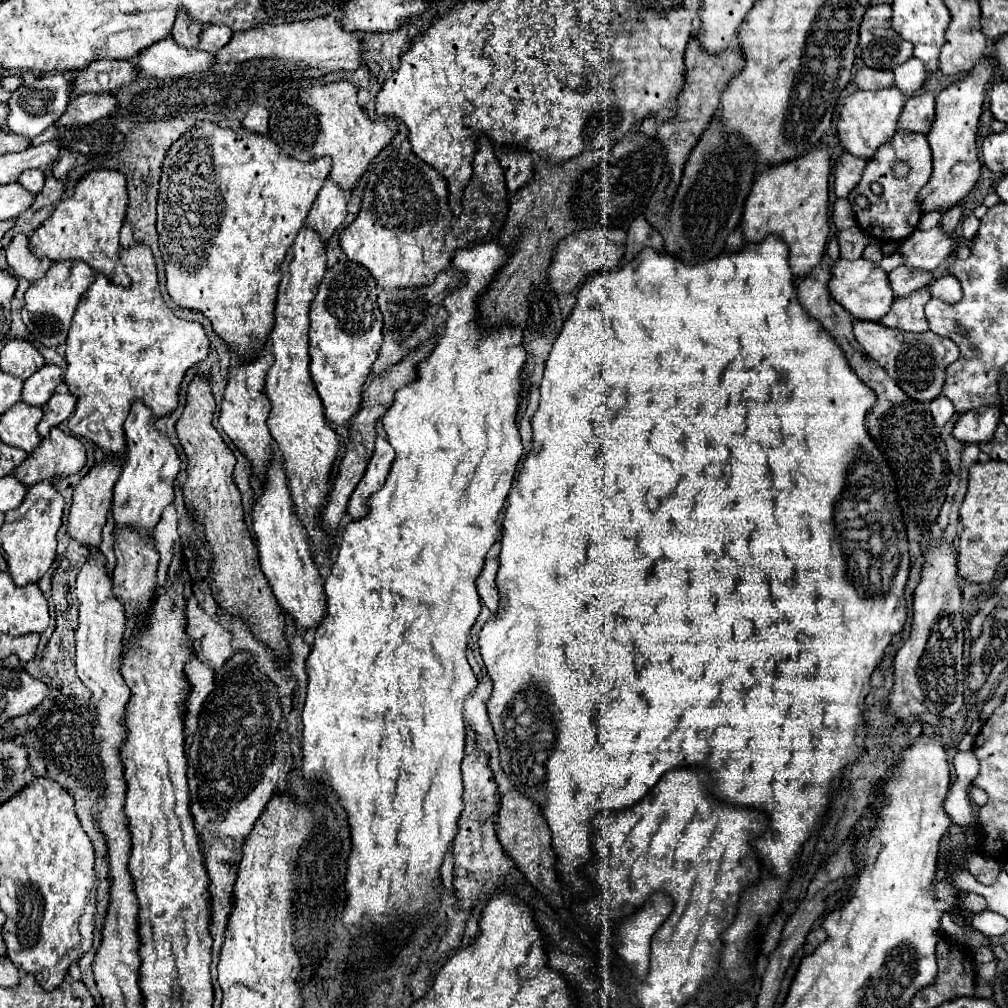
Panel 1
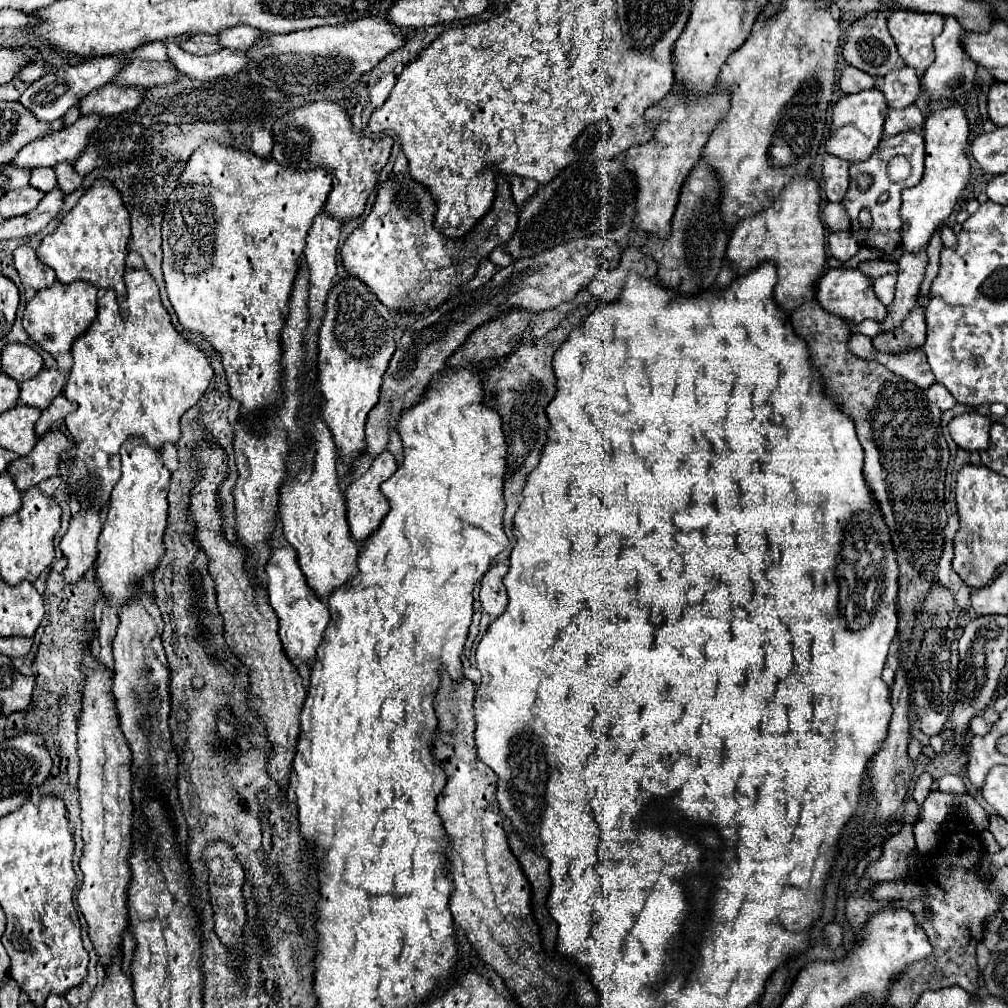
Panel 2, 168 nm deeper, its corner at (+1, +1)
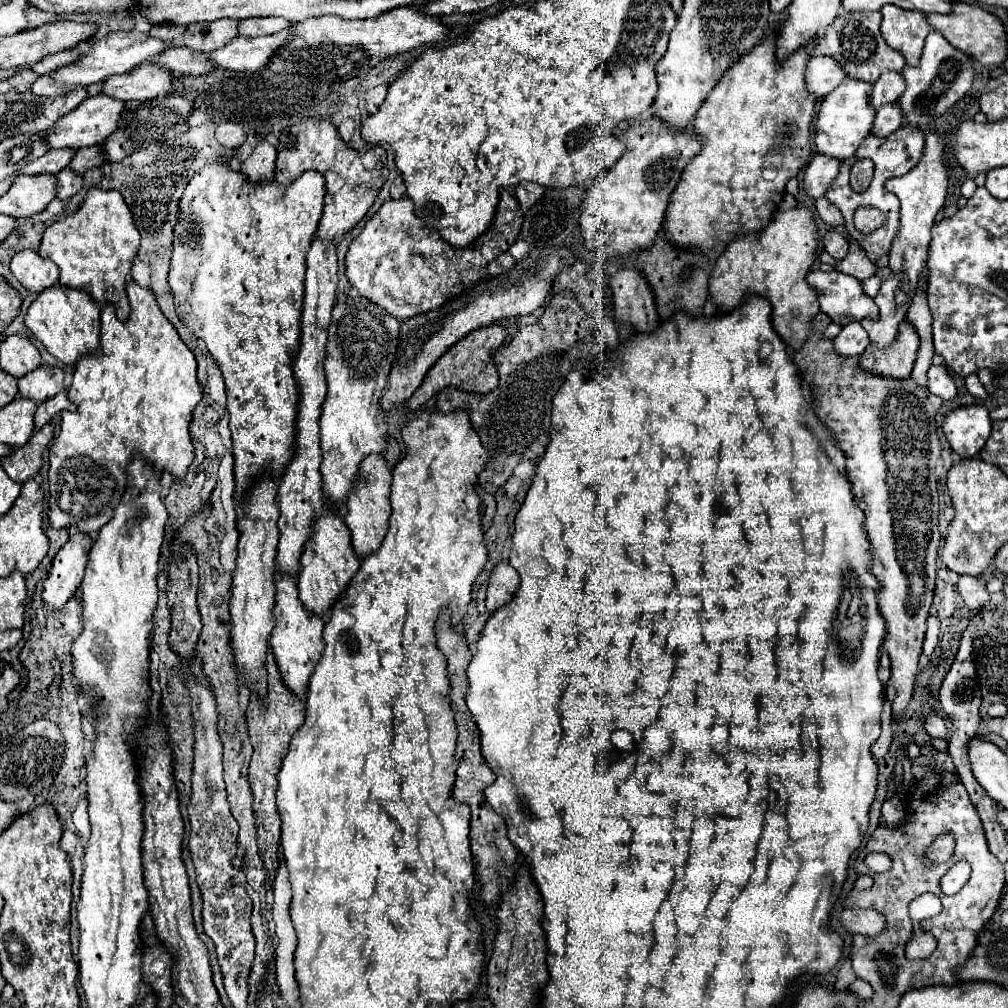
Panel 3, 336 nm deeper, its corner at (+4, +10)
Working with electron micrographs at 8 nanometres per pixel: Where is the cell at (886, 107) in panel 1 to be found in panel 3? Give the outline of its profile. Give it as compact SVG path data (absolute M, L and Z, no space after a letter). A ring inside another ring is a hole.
M846 80L836 90L832 90L828 96L824 96L824 100L820 104L818 120L816 120L816 138L814 138L818 154L832 156L836 160L846 160L846 158L854 156L856 148L870 134L872 124L874 124L876 110L868 102L870 94L872 94L872 84Z

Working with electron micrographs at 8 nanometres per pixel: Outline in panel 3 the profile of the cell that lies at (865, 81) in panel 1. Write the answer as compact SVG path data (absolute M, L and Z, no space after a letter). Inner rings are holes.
M828 56L810 58L806 68L806 86L808 86L808 92L814 94L816 98L824 98L844 80L846 80L844 70L840 70L840 66L832 62L832 58Z

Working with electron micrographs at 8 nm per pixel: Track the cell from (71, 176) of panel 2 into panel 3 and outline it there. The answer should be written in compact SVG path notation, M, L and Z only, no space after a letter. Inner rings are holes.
M86 146L86 148L78 148L76 156L70 162L72 170L78 170L78 174L84 174L86 170L94 168L94 166L102 166L104 160L104 150L102 146Z

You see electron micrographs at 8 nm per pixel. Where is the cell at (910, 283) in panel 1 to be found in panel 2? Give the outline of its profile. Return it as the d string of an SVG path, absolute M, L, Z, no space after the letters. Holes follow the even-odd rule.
M887 273L887 275L875 279L873 289L875 289L875 295L879 297L881 303L889 305L893 301L893 297L895 297L895 285L897 285L897 273Z

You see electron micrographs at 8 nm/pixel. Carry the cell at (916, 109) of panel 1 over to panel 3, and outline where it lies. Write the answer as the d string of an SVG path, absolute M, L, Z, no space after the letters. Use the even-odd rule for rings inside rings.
M888 104L882 106L876 112L876 120L872 126L872 134L878 138L884 138L888 134L892 134L894 130L898 130L902 126L902 118L900 118L900 108L896 104Z

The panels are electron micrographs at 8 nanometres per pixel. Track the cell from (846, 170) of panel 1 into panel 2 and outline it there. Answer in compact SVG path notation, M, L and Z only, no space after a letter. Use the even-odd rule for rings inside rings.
M829 155L823 161L823 177L825 177L825 195L829 201L843 201L849 189L849 161Z

